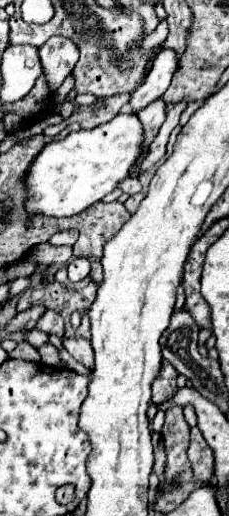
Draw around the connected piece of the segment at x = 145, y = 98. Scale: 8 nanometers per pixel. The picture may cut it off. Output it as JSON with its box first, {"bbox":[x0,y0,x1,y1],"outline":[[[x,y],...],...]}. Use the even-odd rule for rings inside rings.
{"bbox":[131,49,177,111],"outline":[[[161,49],[161,53],[155,57],[153,61],[153,69],[149,71],[143,87],[139,87],[133,95],[131,95],[131,105],[133,111],[139,111],[141,107],[149,105],[153,99],[161,97],[173,77],[173,71],[177,69],[177,53],[173,49]]]}

